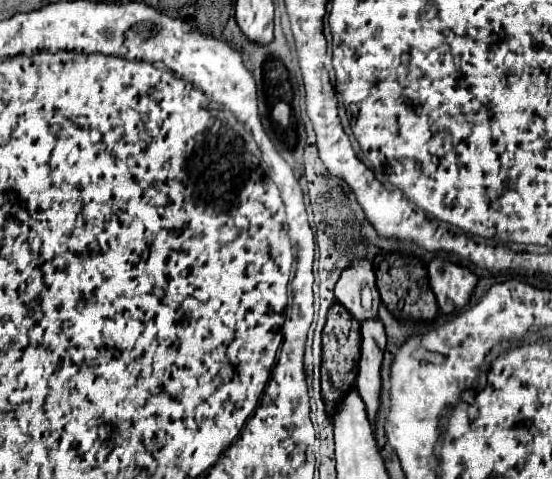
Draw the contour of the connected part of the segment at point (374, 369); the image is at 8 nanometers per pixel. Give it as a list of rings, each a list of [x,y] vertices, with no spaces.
[[[379,320],[363,322],[361,326],[361,360],[357,374],[357,392],[365,402],[367,418],[375,426],[381,406],[381,362],[385,350],[385,330]]]

